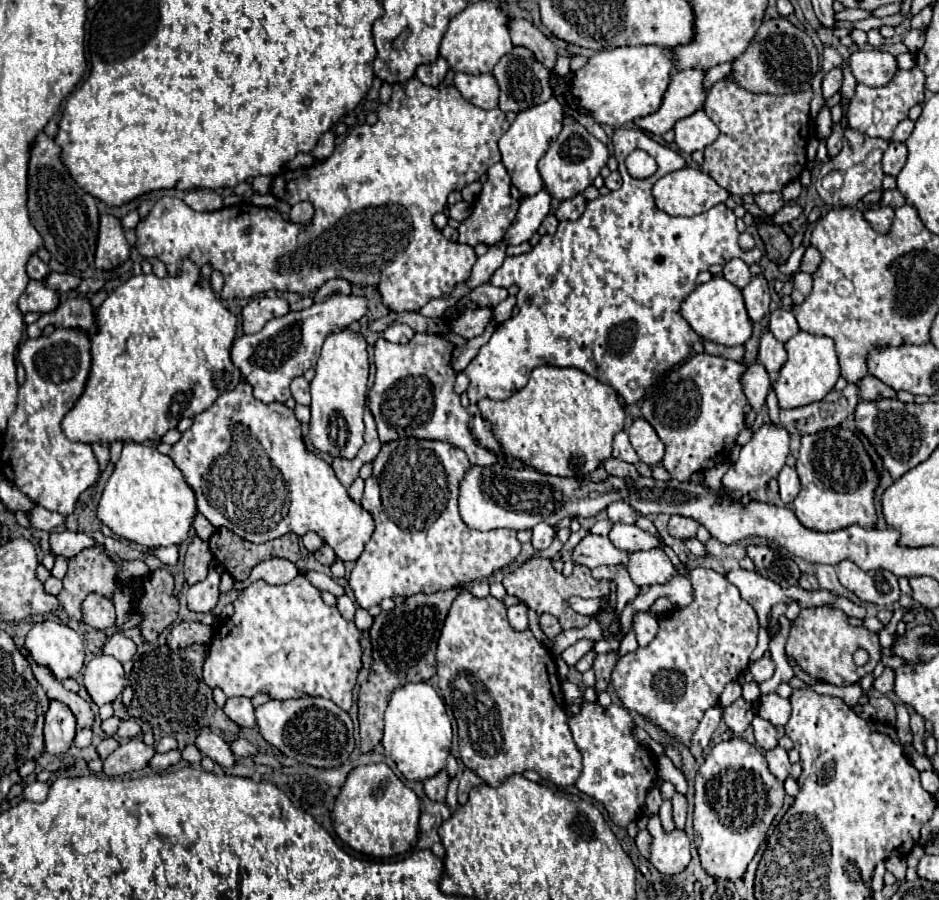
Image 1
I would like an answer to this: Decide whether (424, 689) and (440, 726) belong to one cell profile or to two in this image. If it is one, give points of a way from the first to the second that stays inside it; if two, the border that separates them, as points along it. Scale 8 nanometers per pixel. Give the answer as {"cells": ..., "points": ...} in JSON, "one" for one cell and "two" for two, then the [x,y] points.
{"cells":"one","points":[[431,708]]}

